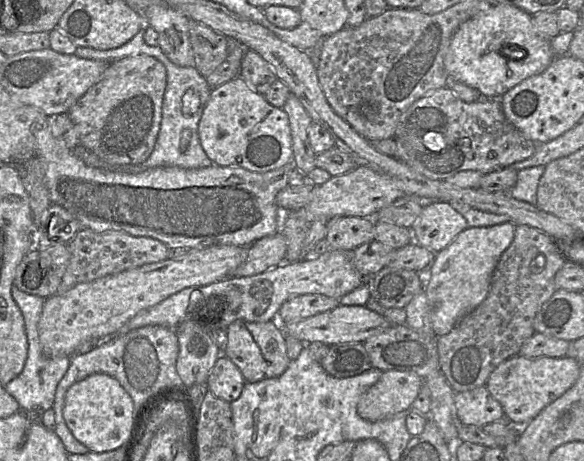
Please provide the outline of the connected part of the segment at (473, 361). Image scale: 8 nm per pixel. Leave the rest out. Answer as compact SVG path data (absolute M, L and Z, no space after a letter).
M529 225L515 226L513 241L502 253L497 263L486 298L473 311L464 316L449 333L437 338L439 370L446 377L454 392L485 386L489 375L500 363L518 355L521 346L535 334L536 314L558 290L555 275L563 265L551 236Z

